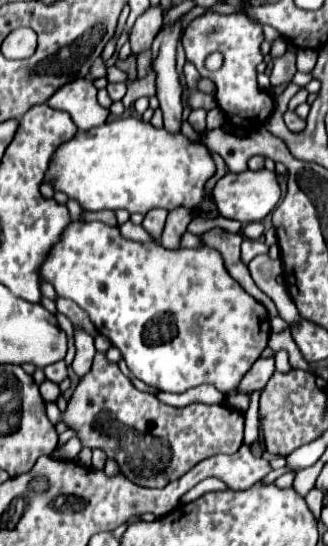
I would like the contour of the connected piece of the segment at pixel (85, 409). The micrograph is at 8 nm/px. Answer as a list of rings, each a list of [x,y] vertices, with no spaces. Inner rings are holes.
[[[97,351],[91,371],[79,381],[61,421],[75,431],[83,447],[103,449],[109,459],[115,459],[121,473],[135,485],[163,487],[207,457],[235,453],[243,443],[245,415],[229,405],[165,405],[155,395],[135,389],[131,379],[105,353]],[[127,427],[141,435],[127,435]]]

